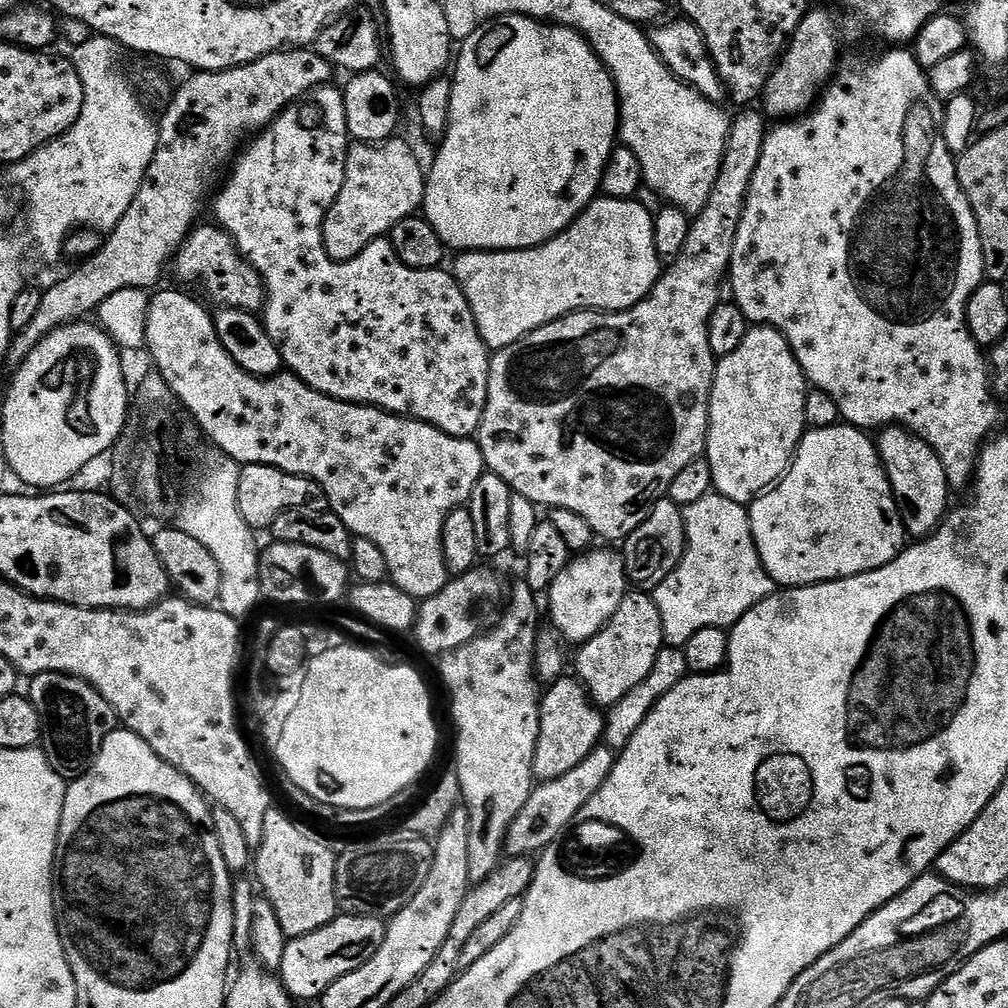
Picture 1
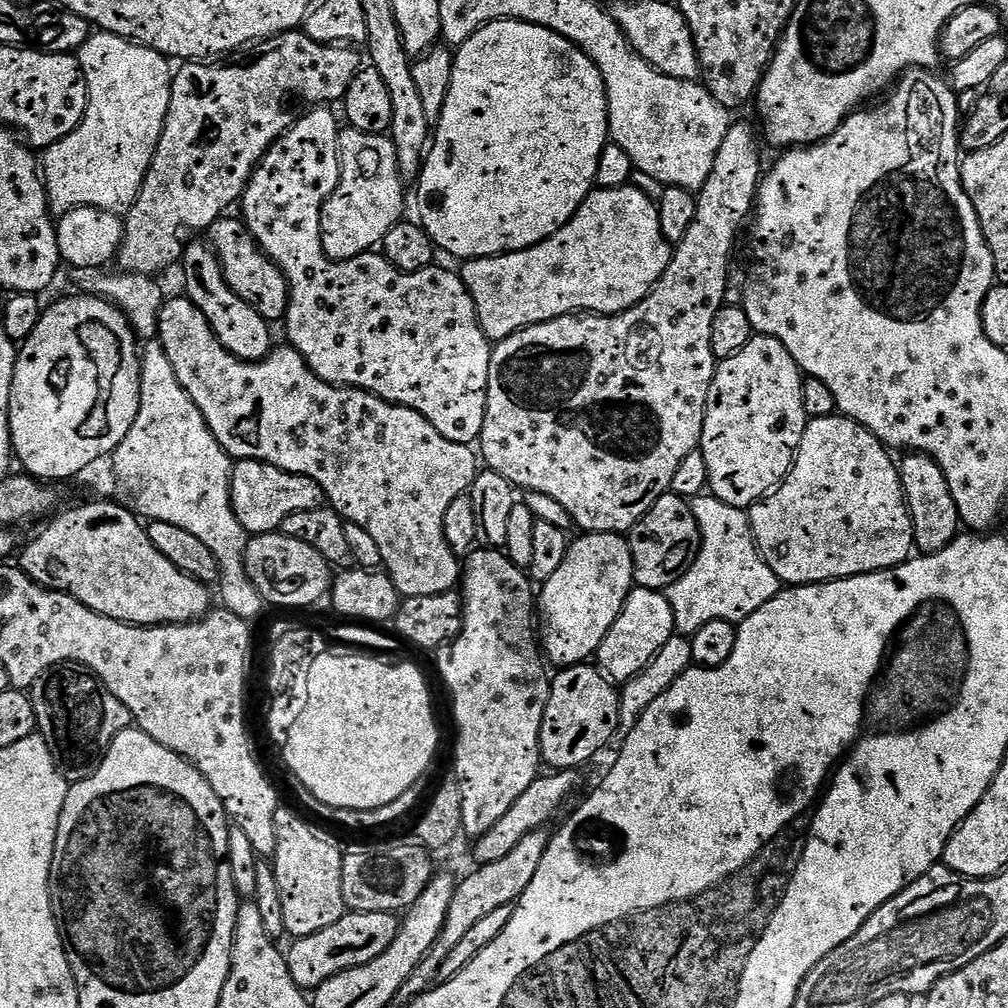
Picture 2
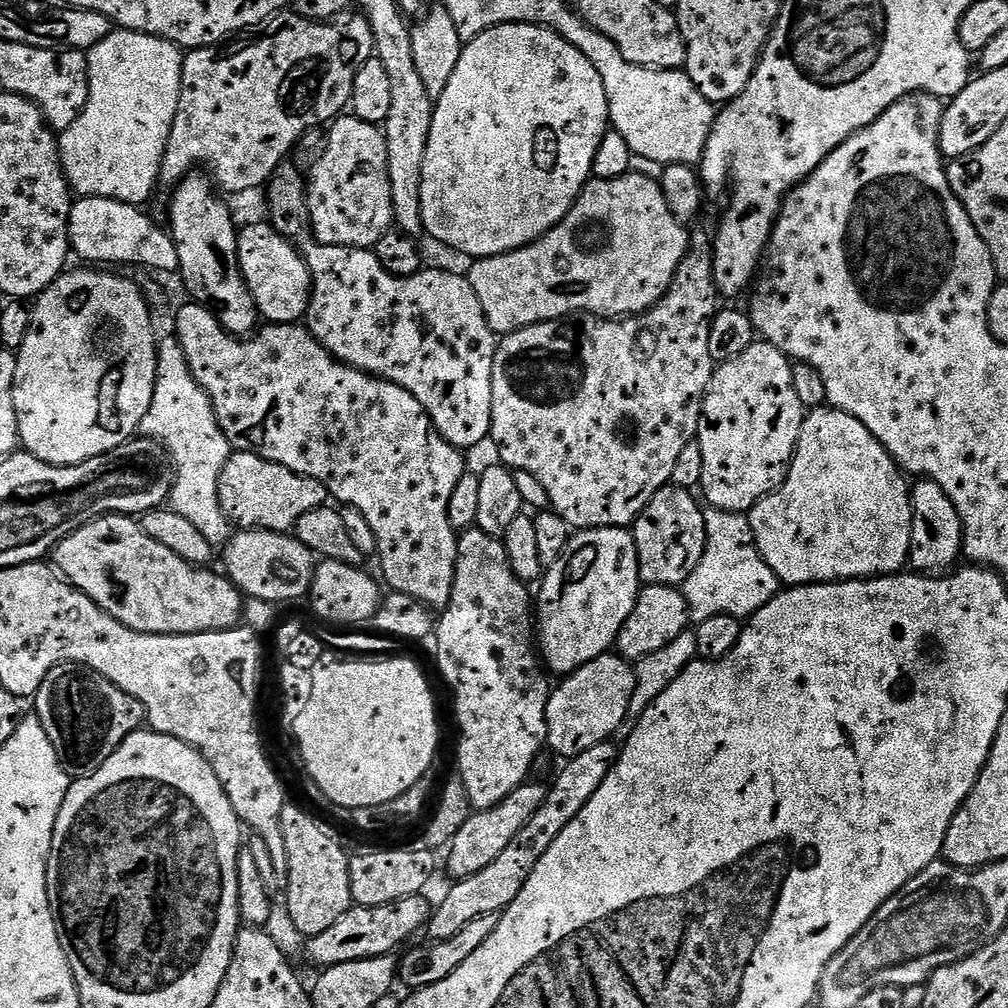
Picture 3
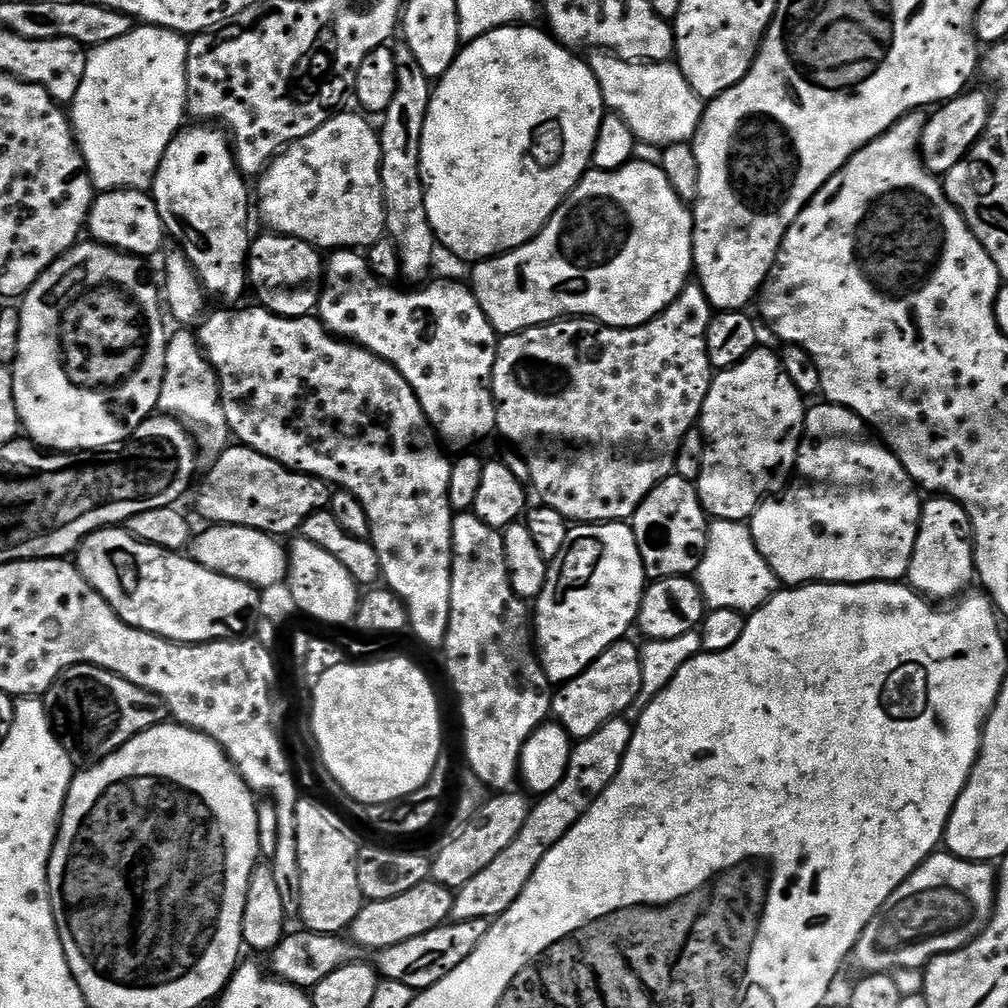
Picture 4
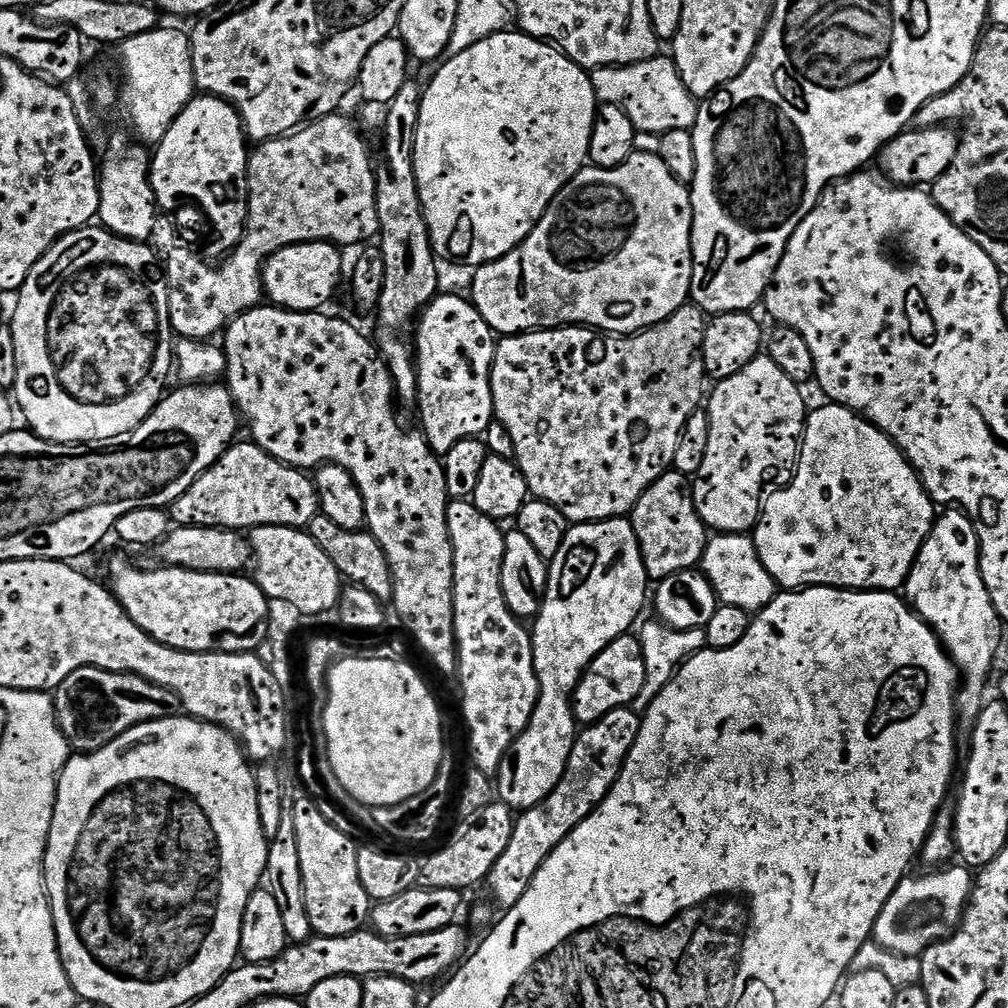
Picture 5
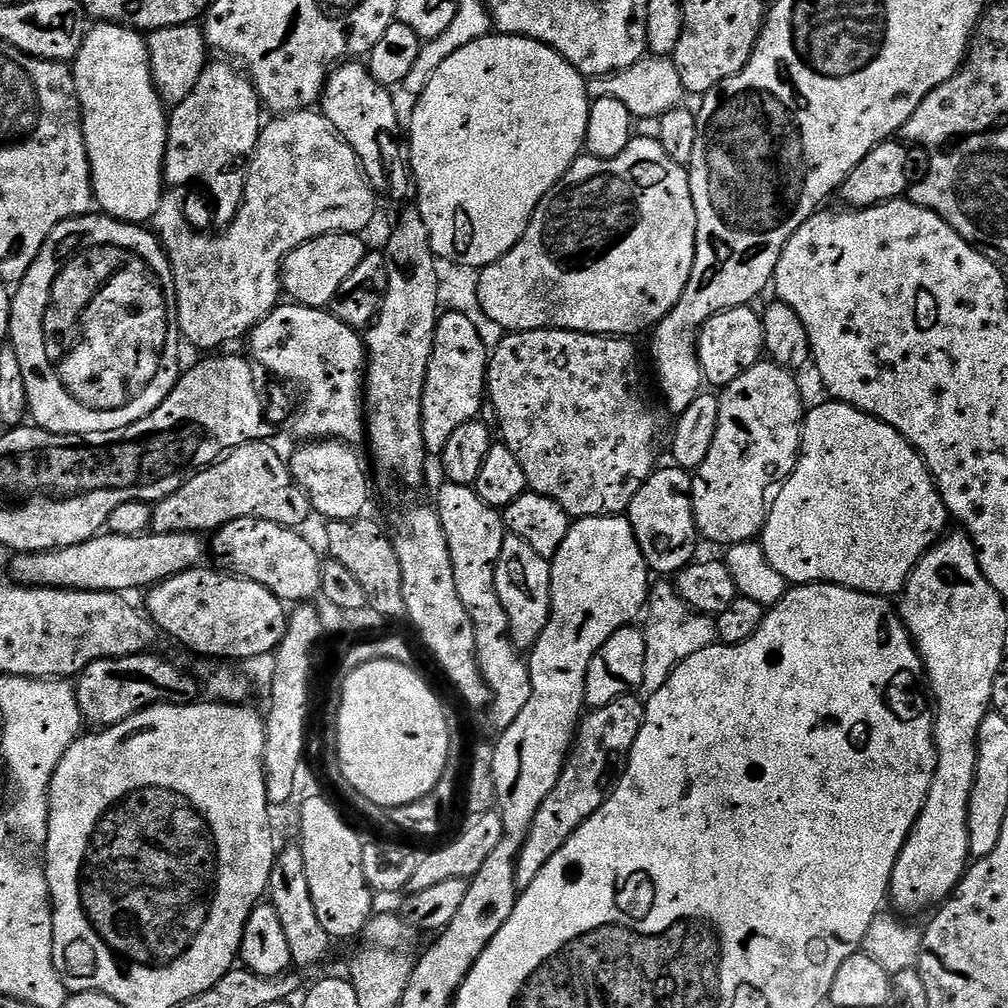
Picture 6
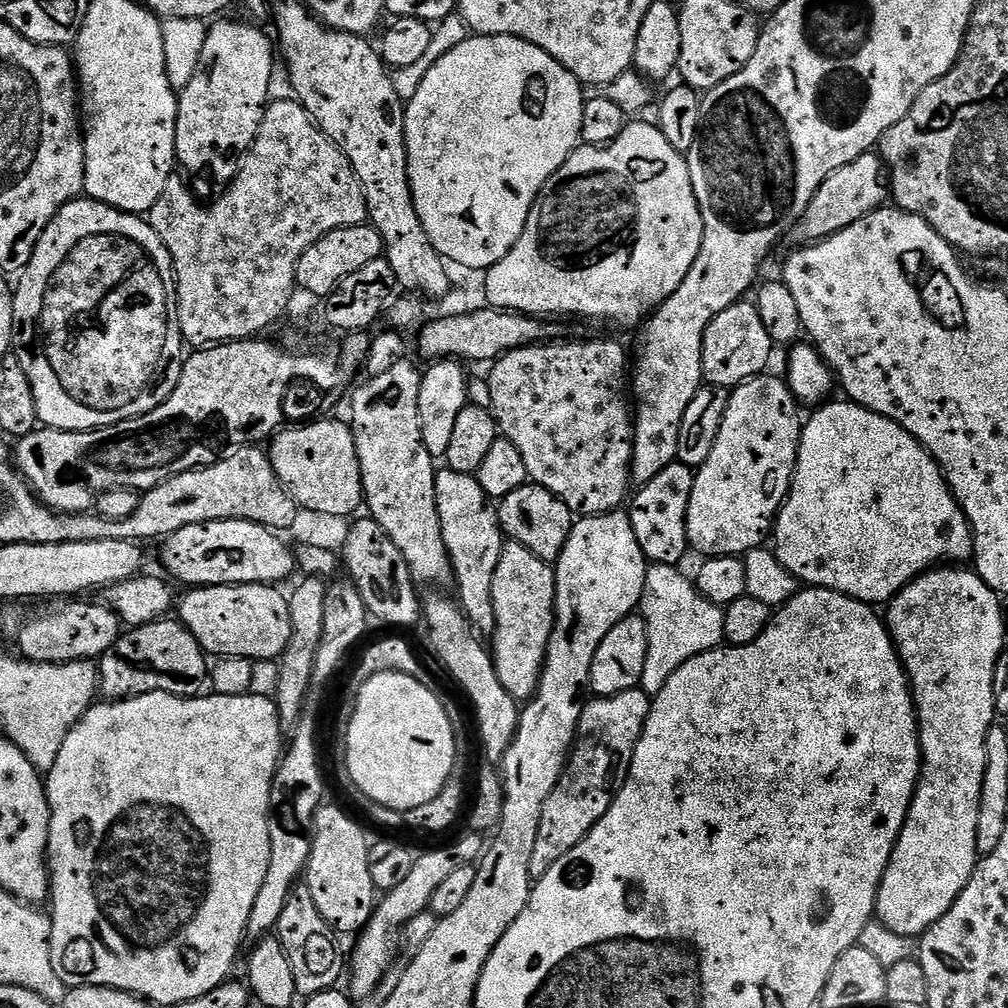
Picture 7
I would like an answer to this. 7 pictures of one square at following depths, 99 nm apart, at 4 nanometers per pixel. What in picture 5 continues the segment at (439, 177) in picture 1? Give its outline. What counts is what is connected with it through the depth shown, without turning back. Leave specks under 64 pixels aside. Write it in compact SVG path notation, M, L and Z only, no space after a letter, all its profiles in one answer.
M519 30L495 32L490 38L462 50L462 54L448 56L432 76L428 88L423 89L420 98L420 113L414 142L414 174L418 182L418 194L422 202L424 217L428 223L428 233L432 239L432 250L437 257L456 260L458 263L479 266L501 260L510 254L534 230L534 226L546 214L550 202L589 163L591 131L594 130L598 101L592 85L592 77L585 69L579 68L565 52L554 44L526 36Z

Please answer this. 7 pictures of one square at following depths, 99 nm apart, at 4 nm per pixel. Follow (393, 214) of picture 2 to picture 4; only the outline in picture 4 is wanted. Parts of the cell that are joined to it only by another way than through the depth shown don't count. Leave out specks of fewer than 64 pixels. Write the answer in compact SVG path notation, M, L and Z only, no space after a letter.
M344 111L333 114L314 134L289 144L260 173L260 220L269 233L293 236L321 250L367 250L374 242L385 239L380 134L375 127L372 129L367 115Z

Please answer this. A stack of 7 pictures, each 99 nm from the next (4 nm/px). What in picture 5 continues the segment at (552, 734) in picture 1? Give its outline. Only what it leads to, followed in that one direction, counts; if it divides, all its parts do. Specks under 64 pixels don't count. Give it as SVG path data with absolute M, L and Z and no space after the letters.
M635 635L619 636L584 672L578 682L576 692L572 695L572 713L576 715L577 725L587 726L598 722L598 718L606 718L610 710L627 708L635 705L638 694L642 694L642 686L646 682L646 662L642 654L642 646Z

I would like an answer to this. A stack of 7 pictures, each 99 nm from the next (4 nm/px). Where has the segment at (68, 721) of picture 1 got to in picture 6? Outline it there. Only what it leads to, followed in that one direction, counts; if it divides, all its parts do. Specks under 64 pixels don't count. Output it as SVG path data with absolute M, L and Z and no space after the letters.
M155 651L139 652L133 656L99 660L86 666L75 681L76 697L81 721L93 724L93 729L112 728L130 718L135 712L151 708L154 704L197 703L202 688L188 672L183 672L172 660L155 656Z

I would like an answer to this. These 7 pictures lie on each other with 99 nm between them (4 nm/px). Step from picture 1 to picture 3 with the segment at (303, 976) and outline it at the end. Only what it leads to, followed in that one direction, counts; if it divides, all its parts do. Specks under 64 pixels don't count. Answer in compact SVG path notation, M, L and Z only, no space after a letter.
M421 894L402 898L398 902L390 902L386 906L358 908L353 906L334 926L322 930L322 934L311 937L307 941L308 956L317 964L317 969L333 968L346 962L358 962L375 956L386 956L395 953L399 944L407 945L416 931L423 929L432 917L433 901Z

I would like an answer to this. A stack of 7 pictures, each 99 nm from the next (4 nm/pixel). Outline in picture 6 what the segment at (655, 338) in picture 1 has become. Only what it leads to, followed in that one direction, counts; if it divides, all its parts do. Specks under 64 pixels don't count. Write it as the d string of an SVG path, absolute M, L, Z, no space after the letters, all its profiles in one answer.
M539 328L533 332L514 332L505 335L491 349L488 357L486 396L494 406L494 410L498 410L499 439L513 452L514 458L518 458L518 463L526 474L529 489L558 502L558 506L562 506L562 510L566 510L569 517L618 516L627 513L630 502L634 502L634 494L642 490L642 486L658 467L656 443L660 440L660 416L644 393L640 356L632 343L633 341L628 338L602 336L595 332L567 332L564 328Z

